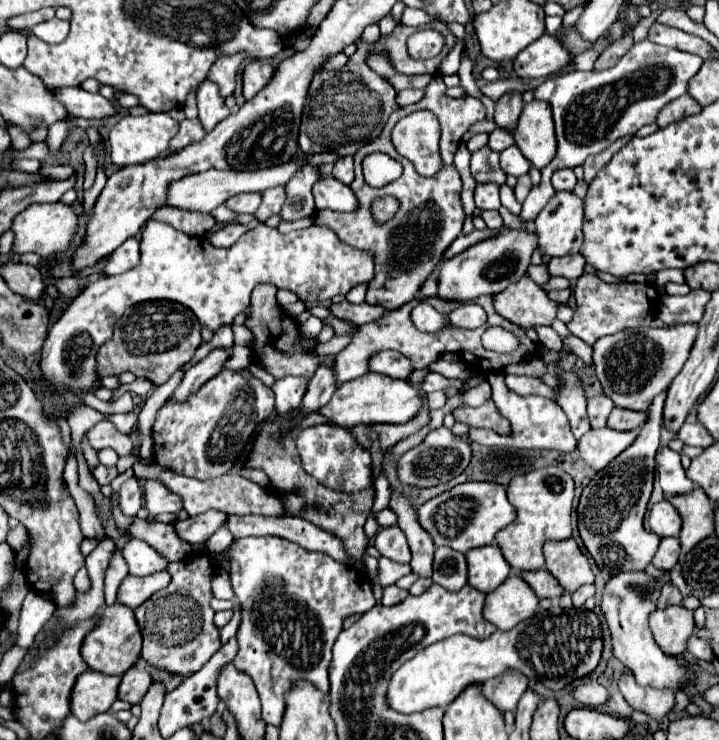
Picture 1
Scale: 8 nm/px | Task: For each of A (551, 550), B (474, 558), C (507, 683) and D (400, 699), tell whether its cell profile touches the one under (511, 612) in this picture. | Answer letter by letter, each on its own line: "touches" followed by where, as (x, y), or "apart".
A: apart
B: touches (499, 585)
C: apart
D: touches (518, 622)

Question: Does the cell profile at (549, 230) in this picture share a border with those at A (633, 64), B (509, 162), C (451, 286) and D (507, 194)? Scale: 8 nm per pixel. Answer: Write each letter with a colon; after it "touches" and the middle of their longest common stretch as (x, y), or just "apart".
A: touches (543, 207)
B: apart
C: touches (535, 234)
D: apart

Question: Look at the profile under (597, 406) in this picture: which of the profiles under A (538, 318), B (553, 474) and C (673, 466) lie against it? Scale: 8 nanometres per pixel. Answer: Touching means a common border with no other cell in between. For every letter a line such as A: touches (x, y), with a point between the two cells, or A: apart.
A: apart
B: apart
C: apart

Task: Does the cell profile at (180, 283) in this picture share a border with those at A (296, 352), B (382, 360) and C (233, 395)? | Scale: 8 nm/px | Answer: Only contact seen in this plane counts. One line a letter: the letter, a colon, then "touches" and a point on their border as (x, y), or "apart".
A: touches (259, 283)
B: apart
C: apart

